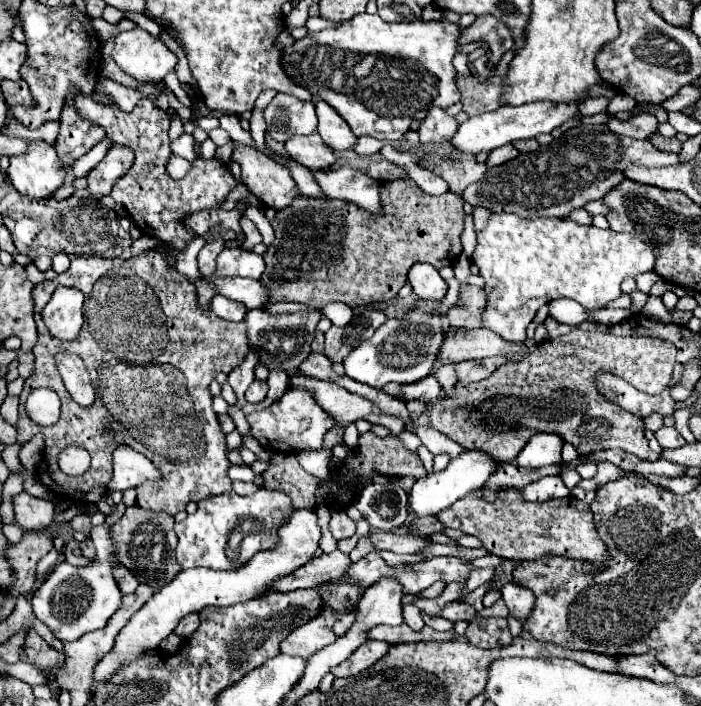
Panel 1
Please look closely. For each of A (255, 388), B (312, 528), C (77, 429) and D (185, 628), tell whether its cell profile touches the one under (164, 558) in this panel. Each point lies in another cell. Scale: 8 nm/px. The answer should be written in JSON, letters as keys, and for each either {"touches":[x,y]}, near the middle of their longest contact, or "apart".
{"A":"apart","B":{"touches":[169,582]},"C":{"touches":[154,511]},"D":"apart"}

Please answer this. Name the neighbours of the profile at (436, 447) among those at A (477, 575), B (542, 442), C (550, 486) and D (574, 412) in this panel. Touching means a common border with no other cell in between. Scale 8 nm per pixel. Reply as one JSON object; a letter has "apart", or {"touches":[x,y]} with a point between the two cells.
{"A":"apart","B":"apart","C":"apart","D":{"touches":[448,437]}}

